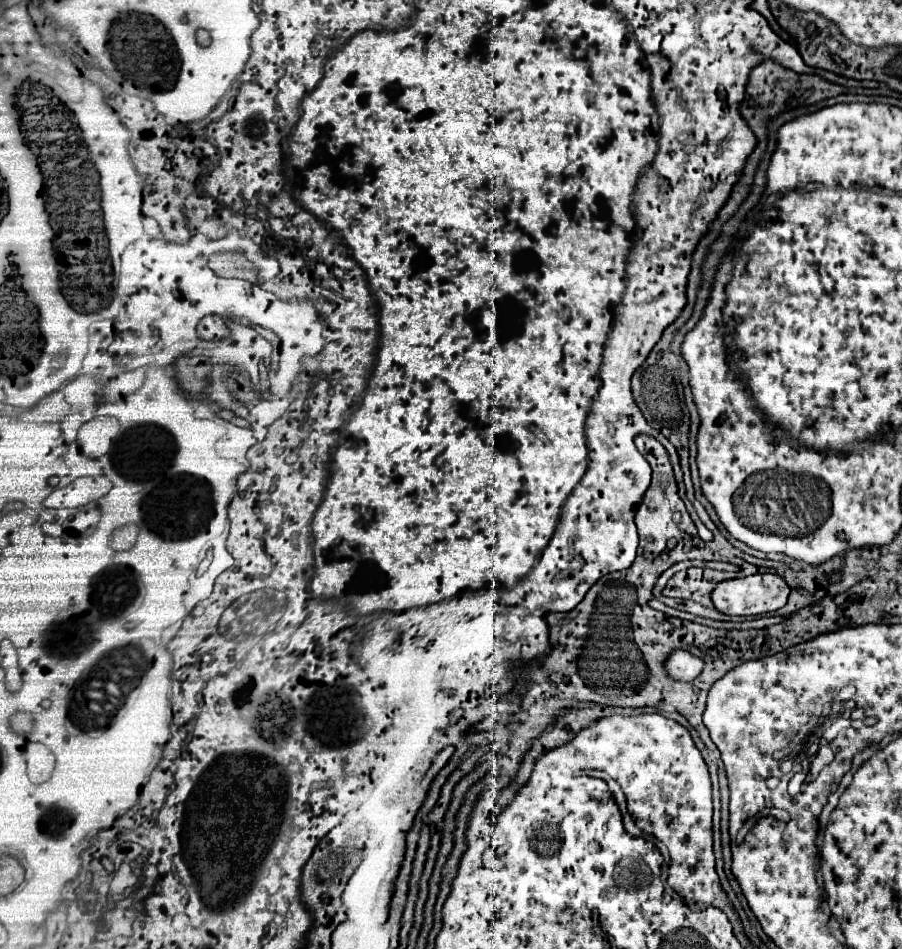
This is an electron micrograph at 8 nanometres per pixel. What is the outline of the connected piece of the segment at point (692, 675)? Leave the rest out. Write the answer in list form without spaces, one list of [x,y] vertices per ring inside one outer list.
[[[672,649],[664,661],[664,671],[674,681],[690,683],[698,679],[704,669],[704,659],[700,655],[692,655],[686,649]]]

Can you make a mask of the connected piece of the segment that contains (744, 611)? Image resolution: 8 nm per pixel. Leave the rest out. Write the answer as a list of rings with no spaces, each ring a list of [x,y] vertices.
[[[750,575],[728,579],[714,587],[712,603],[726,615],[764,615],[784,607],[790,587],[780,575]]]

